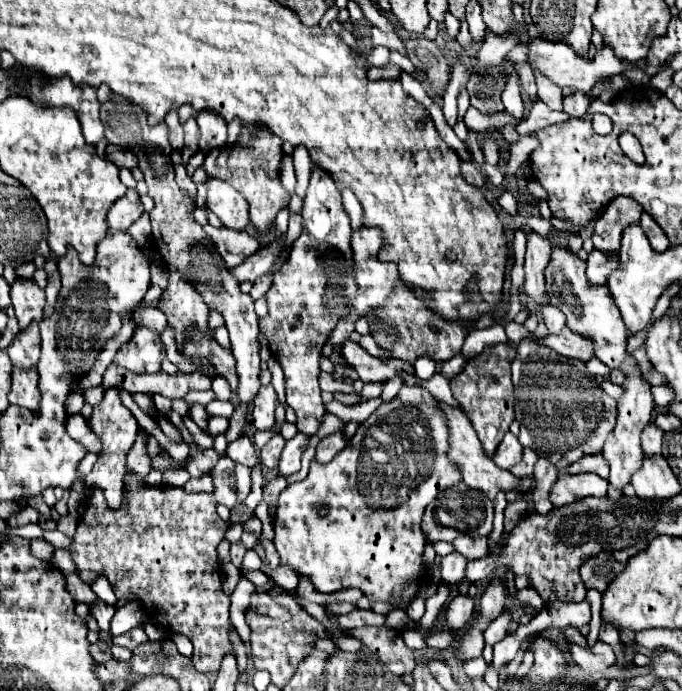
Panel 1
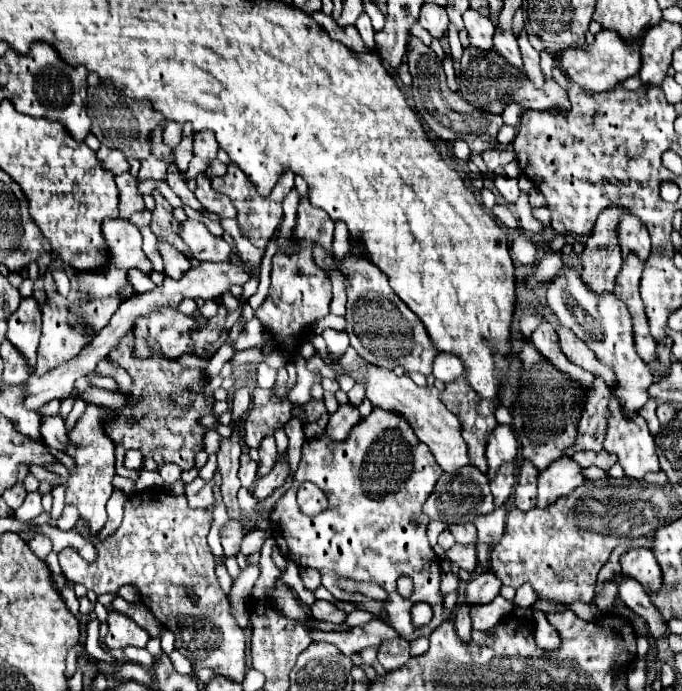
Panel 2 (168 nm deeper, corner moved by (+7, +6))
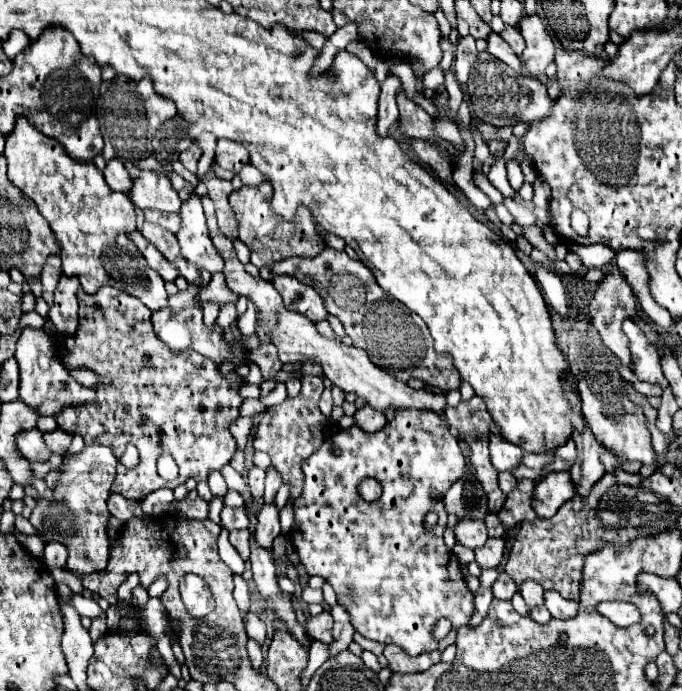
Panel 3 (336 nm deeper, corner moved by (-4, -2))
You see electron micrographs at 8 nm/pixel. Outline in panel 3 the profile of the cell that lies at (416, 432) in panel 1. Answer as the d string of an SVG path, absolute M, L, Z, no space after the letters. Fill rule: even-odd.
M416 409L396 411L394 419L376 433L364 433L356 425L342 429L302 461L304 491L294 501L294 527L290 541L308 575L320 575L334 587L338 603L344 605L352 617L354 629L366 639L384 645L398 645L408 655L420 655L426 651L444 651L454 643L456 629L468 625L474 611L474 595L468 591L454 557L444 547L442 533L448 517L444 511L444 499L432 497L432 489L444 495L450 485L464 475L464 467L466 459L458 447L458 439L448 429L448 423L434 413L418 413ZM366 477L376 479L384 489L382 497L372 503L364 501L358 493L358 485ZM430 511L438 515L438 525L432 533L424 533L422 519ZM348 589L354 589L354 593L348 595ZM440 617L452 621L452 631L446 639L434 641L432 625Z

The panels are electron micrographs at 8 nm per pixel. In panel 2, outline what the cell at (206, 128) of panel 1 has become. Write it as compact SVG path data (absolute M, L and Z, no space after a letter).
M197 133L195 135L195 143L193 143L193 153L197 157L203 157L207 161L215 159L217 157L217 151L219 151L219 145L217 145L217 139L215 137L207 137L203 133Z

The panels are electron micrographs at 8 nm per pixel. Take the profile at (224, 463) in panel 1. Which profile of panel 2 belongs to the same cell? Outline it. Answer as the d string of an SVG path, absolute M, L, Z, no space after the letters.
M195 479L189 485L185 485L185 497L191 509L207 509L213 505L213 481L203 481Z

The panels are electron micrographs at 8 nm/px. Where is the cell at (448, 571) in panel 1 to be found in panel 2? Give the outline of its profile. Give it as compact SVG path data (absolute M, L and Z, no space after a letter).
M455 543L455 547L451 547L447 551L447 557L451 561L455 561L461 569L473 573L475 567L477 567L477 553L475 553L475 545L461 545L461 543Z

